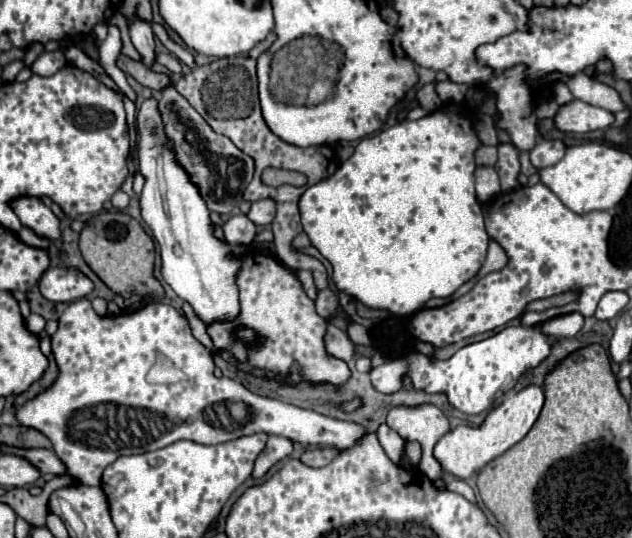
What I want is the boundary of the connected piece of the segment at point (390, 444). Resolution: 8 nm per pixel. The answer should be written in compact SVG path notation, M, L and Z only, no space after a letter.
M379 425L377 439L393 463L405 469L417 469L415 463L405 463L405 459L401 459L401 447L405 447L405 441L395 431L391 431L387 425Z

